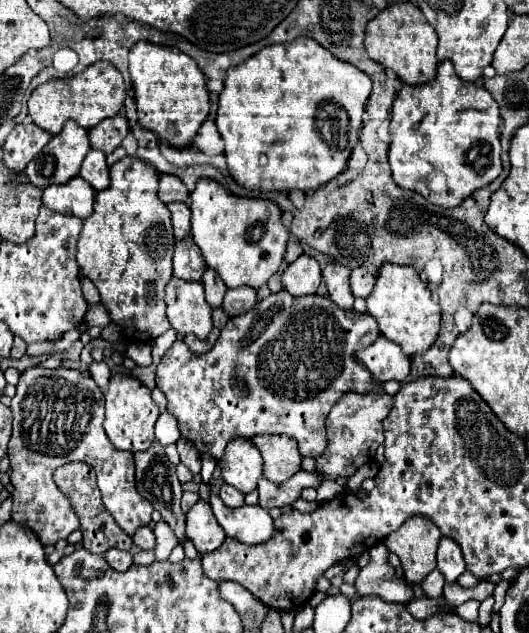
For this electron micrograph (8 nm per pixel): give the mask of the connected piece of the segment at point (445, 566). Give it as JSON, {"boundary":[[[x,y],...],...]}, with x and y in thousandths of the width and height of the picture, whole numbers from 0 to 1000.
{"boundary":[[[847,848],[832,852],[832,858],[828,858],[828,899],[836,902],[836,908],[843,912],[847,921],[858,921],[881,902],[881,889],[873,883],[870,861],[862,861],[858,852],[847,852]]]}

